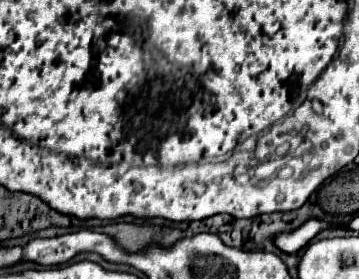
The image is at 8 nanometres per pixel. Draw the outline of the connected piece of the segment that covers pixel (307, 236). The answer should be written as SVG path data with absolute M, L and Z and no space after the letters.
M310 218L308 222L304 222L300 228L292 230L292 232L280 232L274 236L274 244L276 248L280 248L282 252L294 254L298 250L302 250L314 236L318 236L322 230L332 228L332 222L324 222L318 218Z

